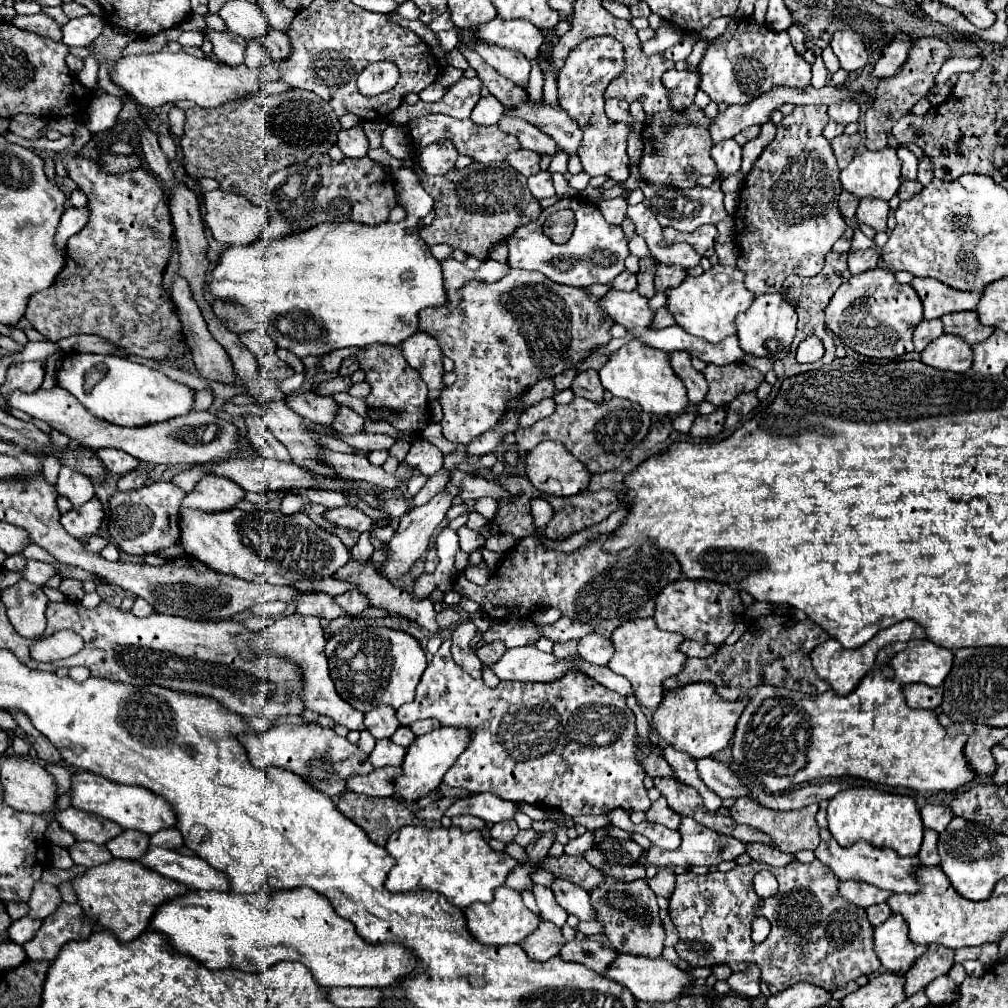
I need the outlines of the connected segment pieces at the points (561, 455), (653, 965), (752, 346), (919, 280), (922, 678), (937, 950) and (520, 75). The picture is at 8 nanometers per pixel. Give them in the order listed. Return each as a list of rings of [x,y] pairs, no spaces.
[[[543,441],[539,443],[535,449],[531,449],[525,457],[525,471],[527,471],[527,477],[529,481],[543,493],[549,493],[549,495],[557,495],[557,497],[563,497],[563,495],[577,495],[577,493],[583,493],[587,487],[589,487],[589,481],[591,481],[591,473],[589,469],[577,459],[573,457],[565,445],[561,443],[555,443],[555,441]]]
[[[619,955],[617,961],[609,967],[609,973],[605,973],[605,977],[621,983],[623,987],[627,987],[637,1001],[673,1001],[677,997],[681,997],[685,993],[687,987],[693,987],[695,979],[681,971],[679,967],[675,967],[673,963],[669,963],[665,957],[639,957],[639,955]]]
[[[779,293],[761,295],[761,297],[755,297],[755,301],[745,313],[739,313],[735,317],[735,327],[737,327],[739,347],[745,353],[751,353],[755,357],[771,357],[771,353],[767,351],[767,343],[777,341],[777,349],[773,349],[773,361],[777,361],[787,357],[791,351],[791,343],[797,333],[797,313]]]
[[[915,277],[911,285],[923,301],[925,319],[937,319],[957,311],[975,311],[979,299],[983,297],[983,291],[949,289],[949,285],[941,285],[941,281],[933,281],[929,277]]]
[[[911,641],[905,651],[897,653],[889,667],[895,671],[897,681],[903,685],[925,683],[937,687],[951,671],[953,653],[931,641]]]
[[[929,945],[927,953],[913,965],[913,969],[909,969],[909,973],[905,973],[907,997],[911,997],[919,989],[927,987],[933,979],[947,975],[949,969],[953,967],[953,955],[955,955],[955,951],[949,947]]]
[[[473,39],[473,49],[485,59],[487,65],[491,65],[503,77],[507,77],[515,85],[527,89],[531,63],[529,63],[529,59],[525,59],[523,53],[517,53],[513,49],[501,49],[497,45],[487,45],[485,41],[477,41],[477,39]]]

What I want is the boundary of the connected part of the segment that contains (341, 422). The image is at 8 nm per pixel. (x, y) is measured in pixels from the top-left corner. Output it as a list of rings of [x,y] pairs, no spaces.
[[[341,407],[341,413],[337,413],[337,421],[333,421],[333,429],[343,435],[363,433],[365,431],[365,419],[351,411],[349,407]]]

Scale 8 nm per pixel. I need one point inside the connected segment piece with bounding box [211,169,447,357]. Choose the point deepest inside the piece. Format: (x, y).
(339, 284)

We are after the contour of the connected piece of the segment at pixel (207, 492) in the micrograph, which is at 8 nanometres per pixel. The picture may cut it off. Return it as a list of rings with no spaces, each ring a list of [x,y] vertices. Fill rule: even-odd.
[[[205,475],[197,487],[181,501],[181,505],[201,513],[219,513],[233,509],[243,499],[243,495],[245,491],[239,485],[233,485],[233,481]]]

